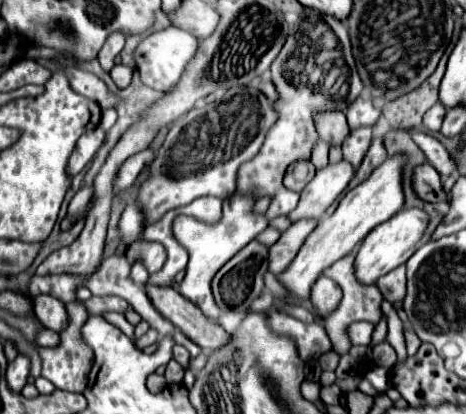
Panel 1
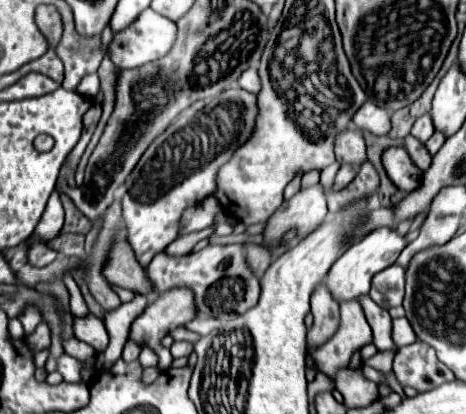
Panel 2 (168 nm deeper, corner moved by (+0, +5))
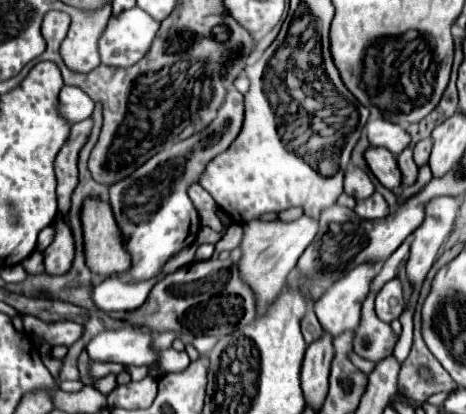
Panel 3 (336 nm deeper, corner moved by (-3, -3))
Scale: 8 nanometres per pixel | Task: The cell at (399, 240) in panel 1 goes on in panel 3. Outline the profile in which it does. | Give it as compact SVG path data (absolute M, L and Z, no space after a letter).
M362 264L350 270L342 280L336 280L326 294L314 302L314 312L332 338L356 330L360 322L360 306L370 292L370 280L376 272L376 266Z

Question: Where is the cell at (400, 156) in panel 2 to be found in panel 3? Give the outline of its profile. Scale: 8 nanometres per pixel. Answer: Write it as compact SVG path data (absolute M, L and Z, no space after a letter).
M370 146L364 152L364 160L366 160L368 168L372 170L372 174L380 180L382 186L386 186L390 190L400 188L402 176L398 176L398 164L394 164L394 156L390 152L386 152L386 148Z

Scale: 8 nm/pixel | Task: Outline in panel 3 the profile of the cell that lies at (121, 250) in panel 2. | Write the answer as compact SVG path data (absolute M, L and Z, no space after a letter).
M90 196L82 202L82 232L84 232L84 256L86 256L86 266L92 270L92 274L98 276L112 276L126 272L130 268L130 258L126 254L126 248L122 244L122 236L118 236L118 226L116 220L110 212L110 204L98 196Z

